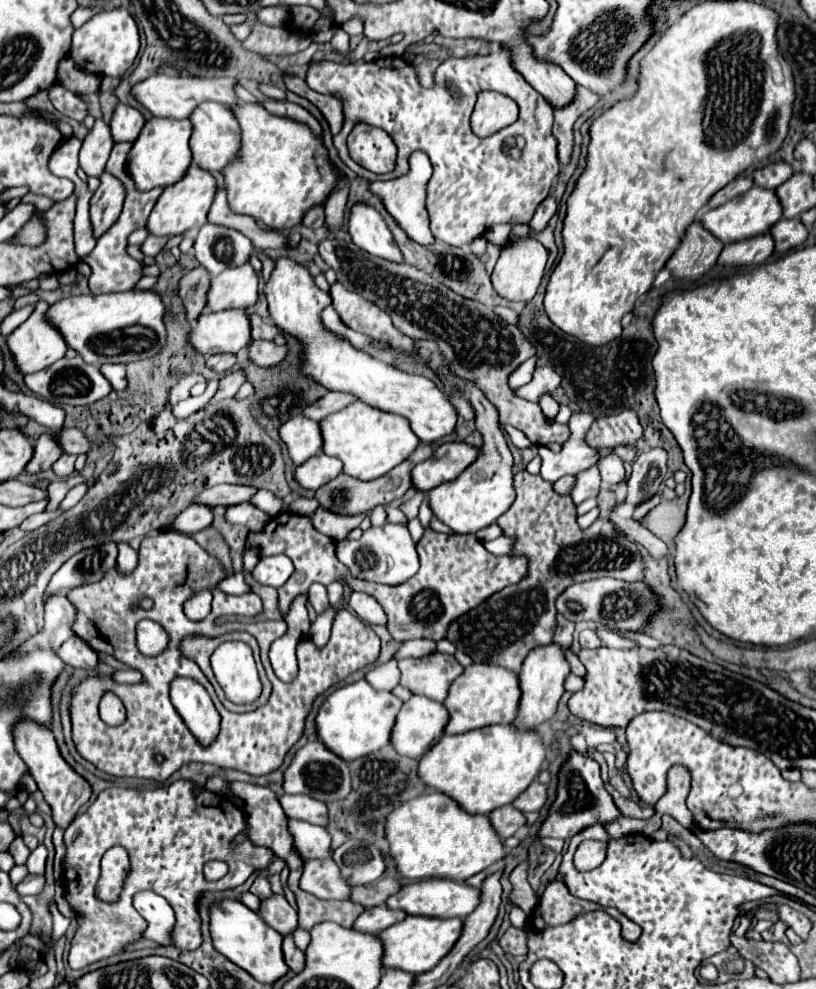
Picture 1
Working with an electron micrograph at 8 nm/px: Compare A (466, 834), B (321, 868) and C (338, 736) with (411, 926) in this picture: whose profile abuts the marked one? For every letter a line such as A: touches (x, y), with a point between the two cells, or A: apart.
A: apart
B: apart
C: apart

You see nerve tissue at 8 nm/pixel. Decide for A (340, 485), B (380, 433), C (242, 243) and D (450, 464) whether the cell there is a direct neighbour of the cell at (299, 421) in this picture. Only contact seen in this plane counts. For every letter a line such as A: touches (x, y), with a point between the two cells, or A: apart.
A: apart
B: touches (321, 436)
C: apart
D: apart

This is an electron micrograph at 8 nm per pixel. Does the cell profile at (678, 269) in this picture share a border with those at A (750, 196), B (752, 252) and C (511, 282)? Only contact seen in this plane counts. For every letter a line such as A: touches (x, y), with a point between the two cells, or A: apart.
A: touches (711, 232)
B: touches (719, 253)
C: apart

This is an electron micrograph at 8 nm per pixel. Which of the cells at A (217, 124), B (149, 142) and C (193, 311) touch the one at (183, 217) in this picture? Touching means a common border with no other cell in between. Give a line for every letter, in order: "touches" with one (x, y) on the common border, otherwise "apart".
A: touches (200, 167)
B: touches (180, 178)
C: apart

